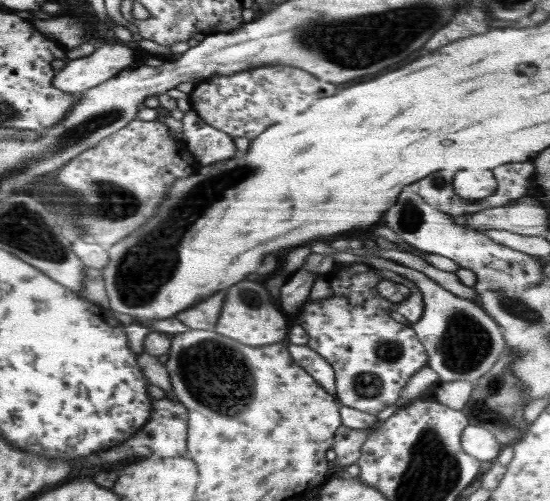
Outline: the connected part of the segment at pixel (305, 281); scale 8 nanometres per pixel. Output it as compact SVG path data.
M301 268L297 271L297 274L293 276L293 280L285 282L285 286L280 290L281 307L282 312L288 314L298 314L301 304L306 302L306 299L310 295L311 287L315 282L315 274L309 274L307 269Z

